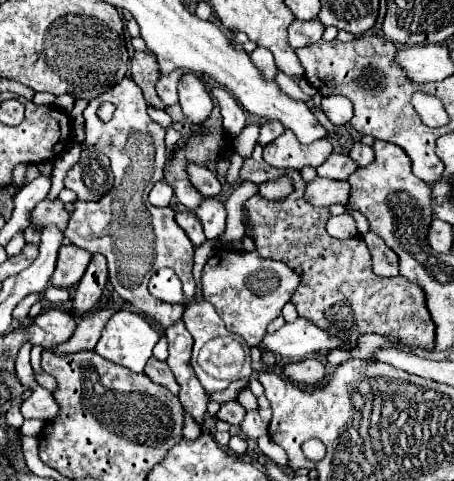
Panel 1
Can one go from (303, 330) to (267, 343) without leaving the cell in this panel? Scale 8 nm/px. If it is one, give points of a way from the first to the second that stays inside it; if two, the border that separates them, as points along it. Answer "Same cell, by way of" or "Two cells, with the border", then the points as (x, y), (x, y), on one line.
Same cell, by way of (285, 339)

